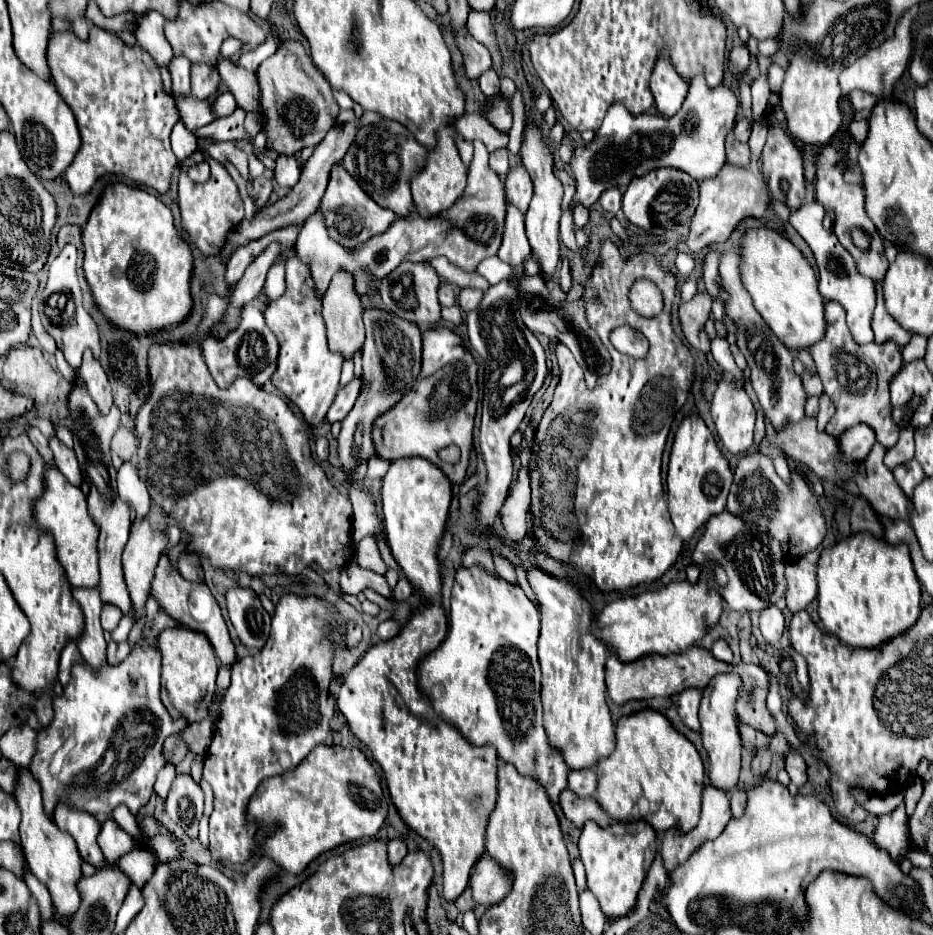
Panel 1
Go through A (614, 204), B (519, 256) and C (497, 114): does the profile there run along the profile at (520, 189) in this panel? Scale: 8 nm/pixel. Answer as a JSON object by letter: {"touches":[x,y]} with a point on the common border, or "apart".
{"A":"apart","B":{"touches":[515,205]},"C":"apart"}

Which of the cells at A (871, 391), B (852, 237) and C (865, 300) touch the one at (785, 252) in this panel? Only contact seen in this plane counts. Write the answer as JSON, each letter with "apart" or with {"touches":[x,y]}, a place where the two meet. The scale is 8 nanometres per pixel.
{"A":{"touches":[824,325]},"B":"apart","C":{"touches":[818,287]}}

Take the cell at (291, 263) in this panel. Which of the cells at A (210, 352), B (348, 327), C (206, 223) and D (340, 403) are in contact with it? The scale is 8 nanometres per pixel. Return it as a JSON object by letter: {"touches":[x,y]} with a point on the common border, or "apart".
{"A":{"touches":[275,338]},"B":{"touches":[326,333]},"C":"apart","D":{"touches":[331,403]}}

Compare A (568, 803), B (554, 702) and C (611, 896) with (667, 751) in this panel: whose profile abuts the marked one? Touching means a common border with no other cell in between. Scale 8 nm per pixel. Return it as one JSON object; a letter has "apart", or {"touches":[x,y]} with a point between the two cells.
{"A":{"touches":[603,808]},"B":{"touches":[611,751]},"C":{"touches":[632,819]}}

